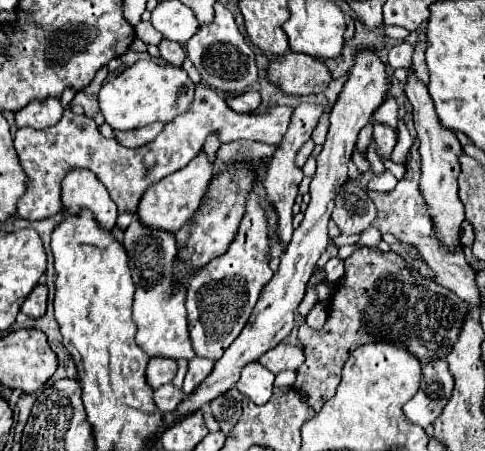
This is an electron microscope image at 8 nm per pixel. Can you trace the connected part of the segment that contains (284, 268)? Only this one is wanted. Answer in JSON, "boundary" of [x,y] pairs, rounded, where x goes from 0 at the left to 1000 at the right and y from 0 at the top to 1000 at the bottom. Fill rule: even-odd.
{"boundary":[[[763,106],[738,111],[730,120],[730,146],[718,160],[718,177],[713,177],[697,222],[689,226],[689,235],[680,244],[680,288],[676,288],[672,315],[664,324],[664,337],[652,346],[656,373],[652,373],[652,386],[639,404],[643,443],[627,470],[627,492],[619,497],[619,506],[606,510],[602,537],[594,541],[590,559],[581,563],[577,594],[565,608],[565,616],[553,625],[548,643],[540,643],[540,661],[528,670],[524,696],[515,701],[515,714],[503,723],[499,741],[491,745],[491,758],[482,758],[482,767],[474,767],[474,776],[466,776],[466,785],[449,803],[441,803],[441,816],[429,829],[429,838],[421,838],[392,878],[379,878],[379,887],[363,900],[359,914],[338,918],[338,927],[334,927],[338,949],[355,945],[359,936],[367,936],[371,927],[379,927],[388,918],[408,914],[421,896],[429,896],[441,882],[470,869],[491,847],[495,820],[511,803],[528,803],[544,780],[573,767],[606,727],[606,692],[614,683],[614,670],[623,670],[639,608],[647,603],[647,590],[652,590],[660,563],[672,554],[672,545],[680,537],[676,532],[680,466],[689,461],[693,426],[701,421],[705,404],[718,399],[713,377],[718,377],[722,346],[730,337],[738,293],[763,271],[771,244],[800,213],[800,200],[804,200],[804,173],[796,160],[796,142],[779,124],[779,115],[771,115]]]}

